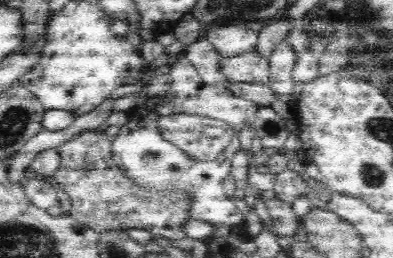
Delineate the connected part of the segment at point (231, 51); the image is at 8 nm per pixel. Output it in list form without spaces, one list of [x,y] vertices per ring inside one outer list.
[[[230,24],[223,28],[207,30],[207,40],[215,46],[215,50],[223,58],[239,56],[243,52],[255,51],[258,31],[249,30],[249,27]]]

